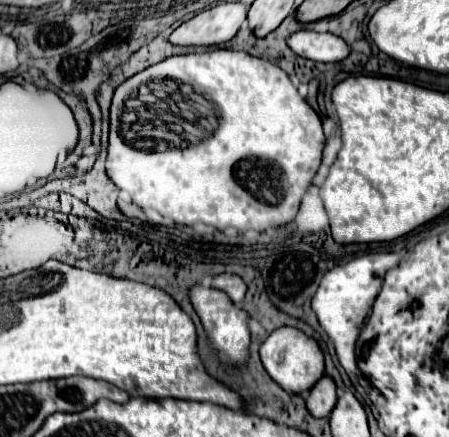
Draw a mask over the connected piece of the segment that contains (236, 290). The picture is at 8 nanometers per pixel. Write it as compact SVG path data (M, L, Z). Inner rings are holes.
M223 273L223 275L213 277L213 281L211 281L211 289L225 291L225 293L229 295L229 299L231 299L235 305L239 305L239 303L243 301L245 291L247 291L243 279L237 277L237 275L229 275L229 273Z

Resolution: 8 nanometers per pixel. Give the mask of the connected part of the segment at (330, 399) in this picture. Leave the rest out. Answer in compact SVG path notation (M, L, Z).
M329 377L319 379L319 383L309 391L307 395L307 409L311 411L311 415L315 419L325 419L331 415L335 403L337 403L337 395L335 395L335 383Z

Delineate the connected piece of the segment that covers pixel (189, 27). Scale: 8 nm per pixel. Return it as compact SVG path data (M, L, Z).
M225 1L201 11L193 19L179 25L169 41L175 45L219 45L229 41L247 17L247 5L239 1Z

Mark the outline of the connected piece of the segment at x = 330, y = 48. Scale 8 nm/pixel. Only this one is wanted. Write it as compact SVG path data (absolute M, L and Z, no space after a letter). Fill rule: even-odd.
M299 29L289 35L287 45L295 55L321 63L343 61L349 55L349 47L345 45L345 41L333 33L313 33L307 29Z

